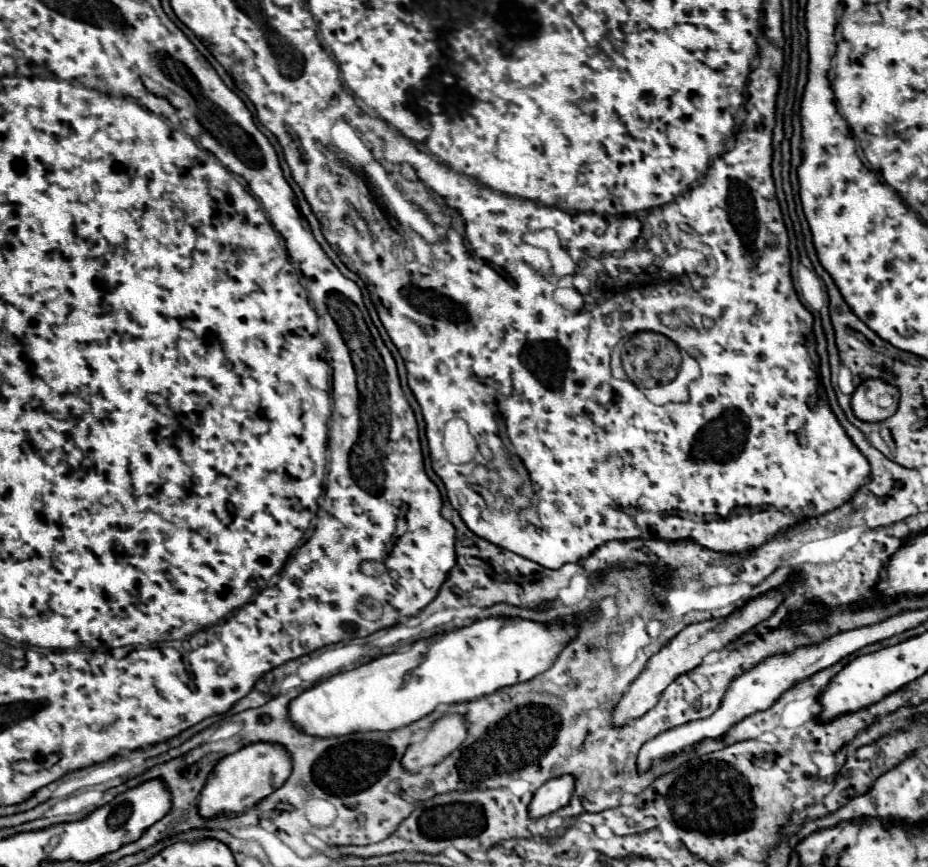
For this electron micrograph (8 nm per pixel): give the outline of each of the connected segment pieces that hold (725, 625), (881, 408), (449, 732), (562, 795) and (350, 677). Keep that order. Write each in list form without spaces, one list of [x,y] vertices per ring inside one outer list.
[[[771,591],[769,595],[763,595],[759,599],[749,601],[745,607],[741,607],[733,615],[729,615],[729,619],[713,619],[713,621],[703,621],[703,623],[687,625],[657,655],[653,655],[649,659],[647,669],[629,685],[627,693],[613,707],[613,721],[611,721],[613,727],[625,727],[631,719],[643,717],[657,703],[657,699],[663,693],[663,689],[669,683],[673,683],[673,679],[677,675],[683,675],[685,671],[691,671],[693,667],[697,667],[703,661],[703,657],[707,653],[719,651],[721,647],[725,647],[727,643],[731,643],[733,639],[737,639],[737,635],[743,635],[745,631],[749,631],[749,627],[755,627],[757,623],[765,621],[775,611],[775,607],[781,603],[781,599],[783,599],[783,593],[781,591]]]
[[[867,379],[855,389],[851,397],[851,409],[857,419],[865,423],[879,423],[897,411],[897,401],[899,391],[895,387],[879,379]]]
[[[445,715],[433,723],[427,737],[421,743],[407,747],[401,767],[407,773],[419,773],[425,767],[441,763],[451,755],[467,737],[467,725],[461,715]]]
[[[563,775],[557,779],[547,781],[543,787],[539,787],[529,803],[529,819],[541,819],[557,809],[565,807],[571,797],[571,787],[575,785],[573,777]]]
[[[481,619],[463,629],[415,641],[405,653],[383,655],[357,669],[337,673],[313,685],[289,703],[289,719],[301,733],[321,739],[343,737],[349,733],[363,731],[395,731],[433,713],[439,703],[451,705],[475,701],[495,693],[497,689],[533,679],[535,675],[551,667],[561,647],[565,647],[565,643],[573,639],[573,635],[577,635],[577,629],[573,625],[545,627],[541,623],[523,619]]]

